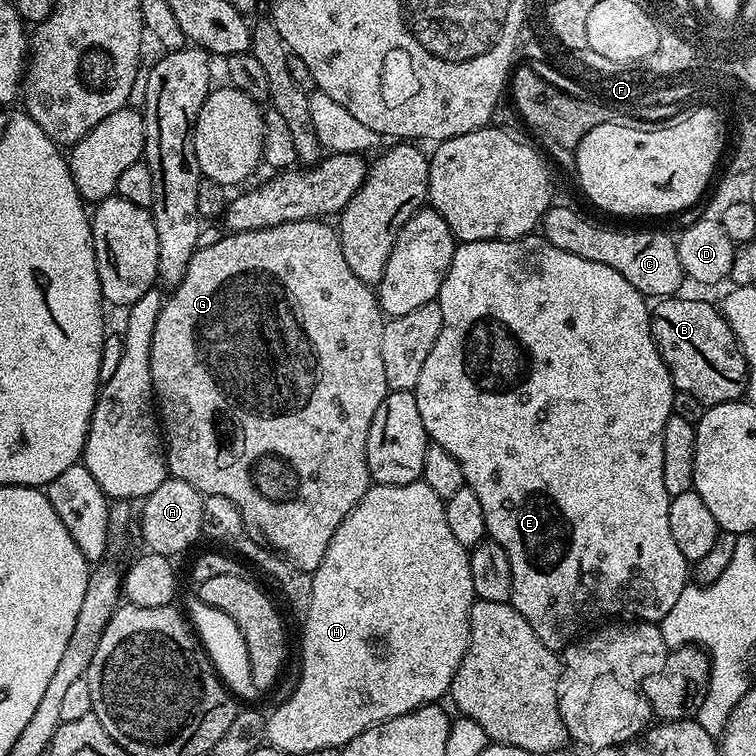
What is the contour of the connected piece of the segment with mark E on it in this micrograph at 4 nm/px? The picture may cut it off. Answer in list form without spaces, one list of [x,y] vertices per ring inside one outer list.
[[[529,234],[519,240],[479,240],[469,244],[457,243],[454,258],[450,262],[450,270],[442,282],[438,297],[442,310],[442,330],[438,334],[438,342],[434,342],[434,350],[430,350],[430,354],[426,357],[426,363],[422,366],[422,374],[418,374],[418,382],[414,391],[418,402],[418,414],[422,414],[422,426],[426,430],[429,441],[442,446],[442,450],[446,450],[454,458],[458,458],[466,487],[474,490],[474,494],[478,494],[478,503],[482,505],[482,514],[486,518],[486,530],[488,531],[487,539],[498,542],[498,546],[502,546],[502,550],[506,550],[506,558],[510,558],[510,570],[512,571],[510,603],[512,607],[518,610],[518,614],[522,614],[522,618],[526,618],[526,622],[530,622],[530,630],[534,630],[534,634],[538,634],[538,638],[542,638],[542,642],[546,642],[549,650],[560,654],[579,633],[576,631],[583,624],[590,623],[591,620],[631,618],[632,620],[659,622],[662,618],[666,618],[666,614],[670,614],[674,602],[678,602],[678,594],[682,594],[682,590],[690,583],[690,562],[682,554],[682,550],[678,550],[674,538],[670,538],[670,506],[668,505],[670,497],[666,490],[666,482],[662,482],[662,430],[666,430],[666,422],[673,416],[672,393],[674,389],[670,370],[664,359],[658,354],[658,346],[652,337],[649,301],[638,290],[634,290],[634,286],[630,286],[630,282],[626,282],[626,278],[622,278],[622,274],[618,274],[618,270],[610,270],[610,266],[602,266],[602,262],[590,262],[586,258],[578,258],[578,254],[566,254],[566,250],[558,250],[547,240],[543,238],[535,240],[536,238],[535,235]]]

